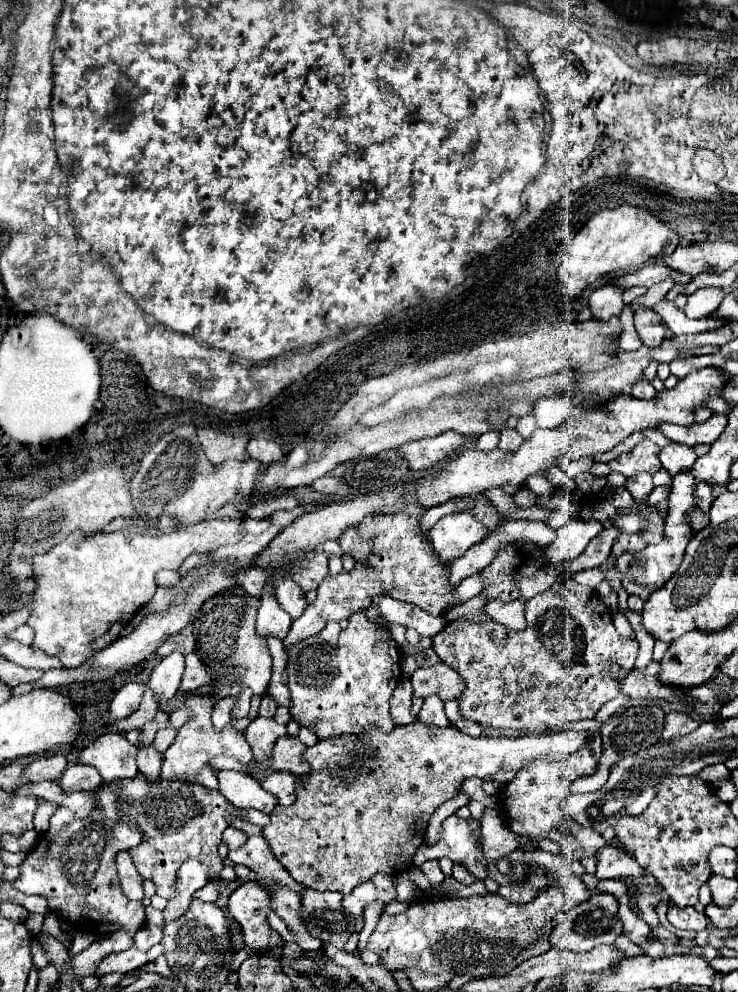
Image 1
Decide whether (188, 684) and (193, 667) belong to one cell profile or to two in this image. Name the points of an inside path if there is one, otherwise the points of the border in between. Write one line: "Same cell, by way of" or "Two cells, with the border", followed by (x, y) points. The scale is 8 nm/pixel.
Same cell, by way of (187, 682)

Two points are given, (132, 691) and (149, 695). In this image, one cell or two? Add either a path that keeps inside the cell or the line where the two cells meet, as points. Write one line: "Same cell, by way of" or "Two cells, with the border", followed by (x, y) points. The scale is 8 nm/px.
Two cells, with the border (115, 725), (119, 720), (129, 718), (137, 710), (142, 700), (144, 684)

